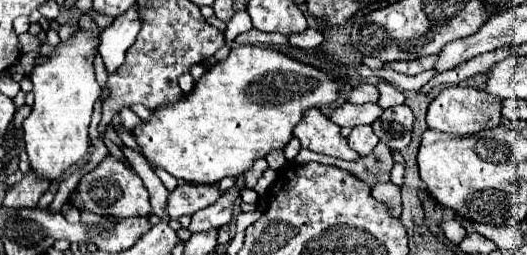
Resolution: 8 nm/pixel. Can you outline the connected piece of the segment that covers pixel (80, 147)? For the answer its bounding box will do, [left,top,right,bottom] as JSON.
[23,29,99,179]

